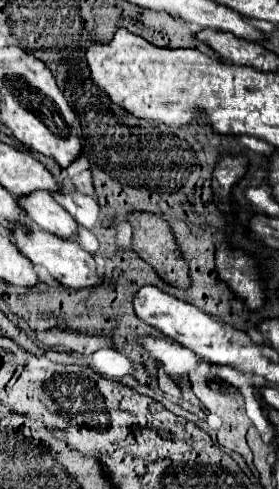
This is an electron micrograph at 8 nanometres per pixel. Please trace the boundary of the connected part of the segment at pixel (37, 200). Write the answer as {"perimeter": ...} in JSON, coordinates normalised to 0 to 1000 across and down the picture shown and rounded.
{"perimeter":[[[115,393],[115,401],[65,405],[72,421],[93,429],[100,450],[115,450],[151,470],[201,479],[215,487],[265,487],[287,474],[287,458],[215,421],[172,393]]]}

